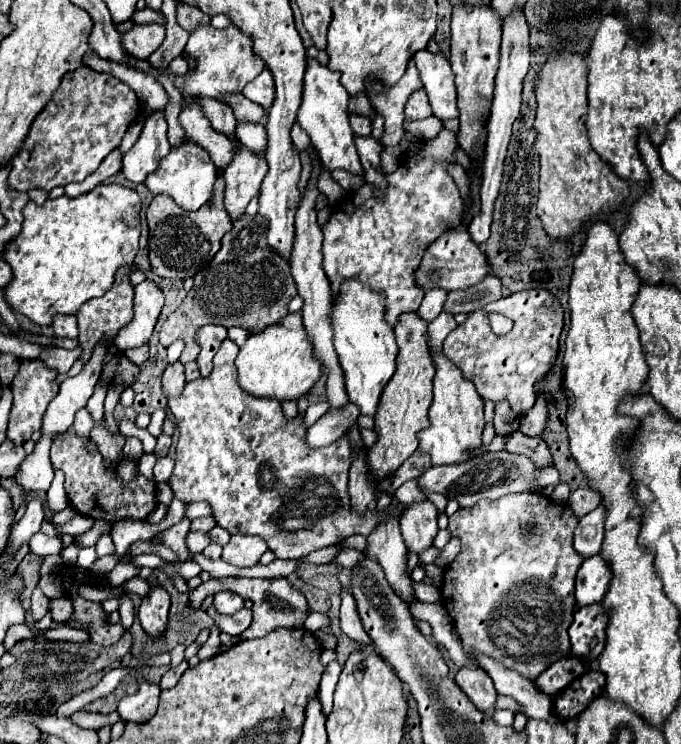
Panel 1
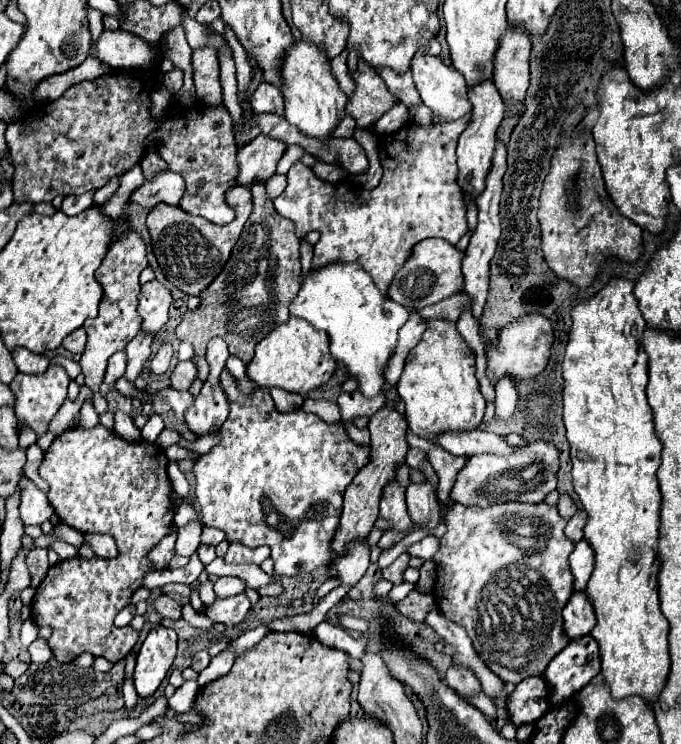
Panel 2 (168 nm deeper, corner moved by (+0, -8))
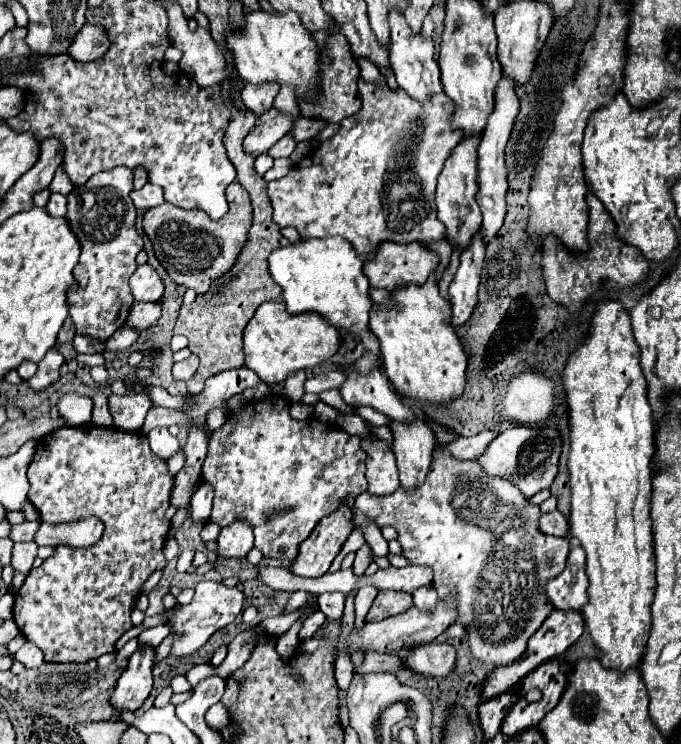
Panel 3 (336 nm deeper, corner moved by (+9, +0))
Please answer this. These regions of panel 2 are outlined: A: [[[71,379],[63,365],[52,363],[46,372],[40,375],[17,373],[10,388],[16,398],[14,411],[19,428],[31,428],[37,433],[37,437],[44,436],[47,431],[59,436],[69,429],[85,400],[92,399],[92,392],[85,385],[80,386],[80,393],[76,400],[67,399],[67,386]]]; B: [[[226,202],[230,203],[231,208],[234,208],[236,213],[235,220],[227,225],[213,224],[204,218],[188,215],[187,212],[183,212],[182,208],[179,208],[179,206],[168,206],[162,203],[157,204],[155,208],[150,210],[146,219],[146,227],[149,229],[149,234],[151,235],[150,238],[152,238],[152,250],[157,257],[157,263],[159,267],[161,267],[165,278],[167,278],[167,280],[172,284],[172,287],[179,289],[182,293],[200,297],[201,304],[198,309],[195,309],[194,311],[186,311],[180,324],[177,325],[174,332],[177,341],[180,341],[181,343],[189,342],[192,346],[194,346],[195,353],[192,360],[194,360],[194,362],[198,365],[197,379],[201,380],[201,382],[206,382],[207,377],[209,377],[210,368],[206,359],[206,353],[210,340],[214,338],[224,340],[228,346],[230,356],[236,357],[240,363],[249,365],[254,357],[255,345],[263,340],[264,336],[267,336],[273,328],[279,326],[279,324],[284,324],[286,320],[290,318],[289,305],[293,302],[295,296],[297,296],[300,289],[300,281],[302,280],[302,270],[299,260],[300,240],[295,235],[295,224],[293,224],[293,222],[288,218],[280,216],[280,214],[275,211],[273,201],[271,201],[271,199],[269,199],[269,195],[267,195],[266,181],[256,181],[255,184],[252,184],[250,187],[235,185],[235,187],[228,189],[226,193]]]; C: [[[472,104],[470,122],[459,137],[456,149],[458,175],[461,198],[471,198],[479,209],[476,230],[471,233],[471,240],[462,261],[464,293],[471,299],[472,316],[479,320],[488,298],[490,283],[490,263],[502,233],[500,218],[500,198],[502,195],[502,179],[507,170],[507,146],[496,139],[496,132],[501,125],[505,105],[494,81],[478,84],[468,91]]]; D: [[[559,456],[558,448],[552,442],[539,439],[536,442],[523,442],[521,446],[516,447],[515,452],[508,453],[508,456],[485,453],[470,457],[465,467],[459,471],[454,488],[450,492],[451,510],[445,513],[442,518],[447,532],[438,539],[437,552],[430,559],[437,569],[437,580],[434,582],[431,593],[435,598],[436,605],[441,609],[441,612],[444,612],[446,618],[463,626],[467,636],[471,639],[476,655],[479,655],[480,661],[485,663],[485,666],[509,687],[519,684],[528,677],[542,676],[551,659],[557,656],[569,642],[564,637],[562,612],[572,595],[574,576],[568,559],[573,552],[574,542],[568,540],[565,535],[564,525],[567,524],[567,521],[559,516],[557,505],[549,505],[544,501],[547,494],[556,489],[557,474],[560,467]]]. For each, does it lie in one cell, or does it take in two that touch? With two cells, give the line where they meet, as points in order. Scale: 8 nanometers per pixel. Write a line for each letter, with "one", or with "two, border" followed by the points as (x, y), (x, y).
A: two, border (66, 398), (48, 423), (48, 430)
B: two, border (250, 187), (250, 216), (243, 224), (229, 259), (200, 297)
C: two, border (497, 140), (491, 166), (485, 179), (485, 187), (475, 201)
D: two, border (544, 501), (493, 502), (483, 507), (452, 502)

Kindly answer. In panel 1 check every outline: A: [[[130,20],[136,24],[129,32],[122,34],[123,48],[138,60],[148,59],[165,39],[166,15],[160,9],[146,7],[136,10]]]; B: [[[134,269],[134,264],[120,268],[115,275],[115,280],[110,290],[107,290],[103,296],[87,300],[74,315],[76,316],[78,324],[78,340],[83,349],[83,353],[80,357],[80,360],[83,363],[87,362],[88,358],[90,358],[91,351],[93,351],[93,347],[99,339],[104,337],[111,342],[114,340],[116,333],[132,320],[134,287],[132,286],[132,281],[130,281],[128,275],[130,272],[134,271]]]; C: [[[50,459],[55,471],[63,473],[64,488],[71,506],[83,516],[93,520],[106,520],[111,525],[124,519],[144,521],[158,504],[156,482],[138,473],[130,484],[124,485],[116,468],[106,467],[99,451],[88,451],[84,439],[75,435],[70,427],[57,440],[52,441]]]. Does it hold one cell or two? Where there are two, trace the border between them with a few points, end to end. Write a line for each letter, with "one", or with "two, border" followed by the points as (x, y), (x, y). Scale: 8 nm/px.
A: two, border (136, 24), (155, 22), (165, 27)
B: one
C: one

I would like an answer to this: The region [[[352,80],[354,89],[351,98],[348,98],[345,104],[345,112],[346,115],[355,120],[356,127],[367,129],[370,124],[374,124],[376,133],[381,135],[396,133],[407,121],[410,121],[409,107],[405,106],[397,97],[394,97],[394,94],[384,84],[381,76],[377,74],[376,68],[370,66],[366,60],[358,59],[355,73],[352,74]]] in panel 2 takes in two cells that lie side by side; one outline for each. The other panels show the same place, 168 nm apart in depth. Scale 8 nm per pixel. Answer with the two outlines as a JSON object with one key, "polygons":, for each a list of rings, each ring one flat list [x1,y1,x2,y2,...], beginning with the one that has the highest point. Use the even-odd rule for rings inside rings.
{"polygons":[[[358,59,352,80,354,89,345,104,345,112,355,120,356,127,367,129,392,108,394,94,377,74,376,68,366,60]],[[394,97,392,108,389,108,377,122,374,122,376,133,381,135,398,132,407,121,410,121,408,108,397,97]]]}

